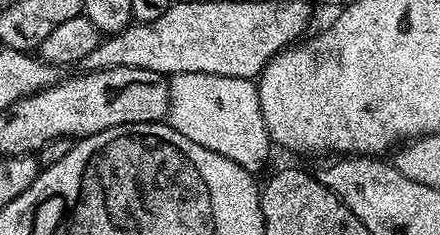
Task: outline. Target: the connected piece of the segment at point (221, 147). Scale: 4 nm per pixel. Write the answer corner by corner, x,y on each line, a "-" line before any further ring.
176,73
169,78
170,111
168,124
184,139
208,147
240,163
244,171
258,175
270,157
272,142
264,115
260,111
260,95
257,84
249,77
229,77
228,75
208,75
207,73

